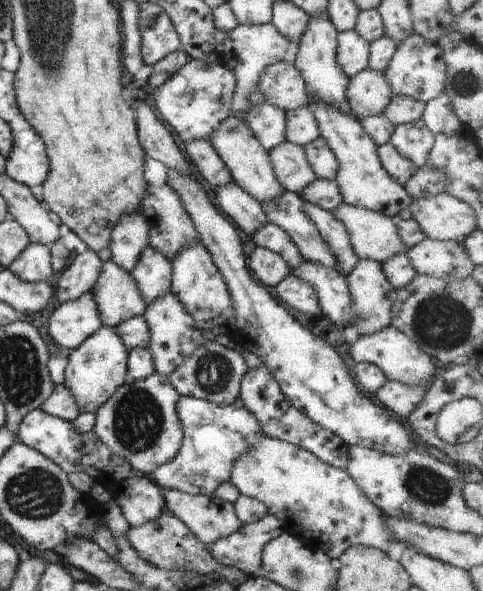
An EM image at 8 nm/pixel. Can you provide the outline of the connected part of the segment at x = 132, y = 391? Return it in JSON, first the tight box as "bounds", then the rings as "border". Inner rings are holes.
{"bounds":[92,372,182,476],"border":[[[153,372],[149,377],[137,381],[128,380],[120,385],[104,405],[94,413],[95,421],[92,432],[114,454],[122,457],[138,475],[149,476],[157,466],[171,461],[177,455],[182,442],[182,429],[177,419],[175,404],[178,393],[169,385],[165,376]]]}

